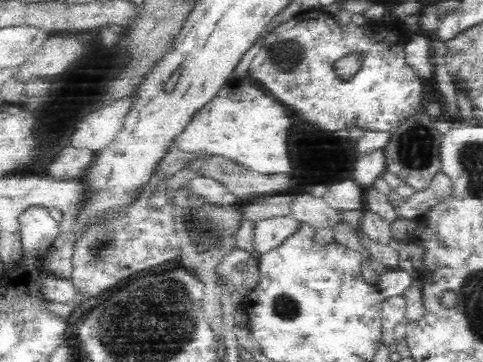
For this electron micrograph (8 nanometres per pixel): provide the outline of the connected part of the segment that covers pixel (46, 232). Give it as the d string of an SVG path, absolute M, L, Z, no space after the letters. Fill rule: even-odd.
M31 205L18 216L22 250L33 248L43 256L47 255L48 247L59 235L59 223L48 214L48 210Z

